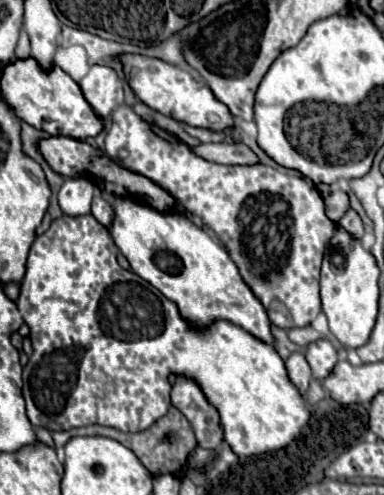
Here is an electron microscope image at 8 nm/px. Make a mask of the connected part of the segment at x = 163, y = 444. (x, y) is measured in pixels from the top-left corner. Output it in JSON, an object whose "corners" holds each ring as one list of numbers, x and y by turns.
{"corners":[[174,407,168,409,168,413,158,419,150,429,140,431,140,433,124,433,112,427,102,427,102,425,86,425,80,429,70,429,70,431,54,431,54,445,56,449,62,449,72,437,76,435,102,435,102,437,110,437,116,439,118,443,122,443,124,447,128,447,140,461,142,465,152,473,152,475,162,475,162,473,172,473,176,477,184,475,184,465,186,465,186,457,188,453,196,447,196,437,194,431,190,427,190,423,186,421,186,417,182,417,182,413]]}

